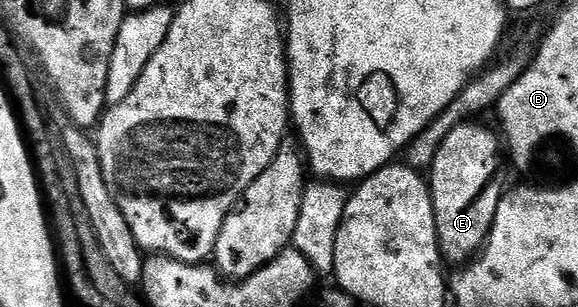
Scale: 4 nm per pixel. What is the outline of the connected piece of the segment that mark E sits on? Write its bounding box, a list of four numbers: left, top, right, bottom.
[430,123,506,266]

